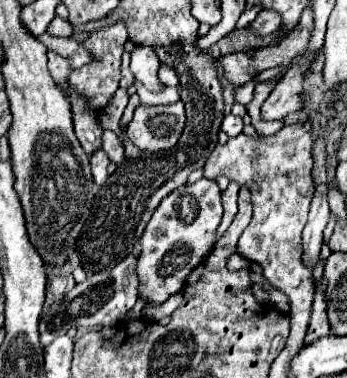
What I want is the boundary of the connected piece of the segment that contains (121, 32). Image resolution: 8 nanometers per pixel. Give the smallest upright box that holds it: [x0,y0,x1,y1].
[69,21,127,109]

